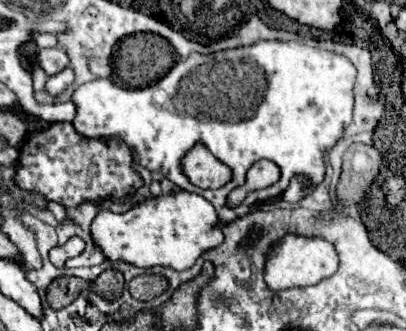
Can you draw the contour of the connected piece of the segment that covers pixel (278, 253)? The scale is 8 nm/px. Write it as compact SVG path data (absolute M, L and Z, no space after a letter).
M286 235L280 239L280 243L270 251L268 261L266 261L266 271L264 279L270 289L280 291L288 287L304 287L304 285L314 285L320 279L326 279L332 275L338 267L338 255L332 243L320 239L320 237L296 237L296 235Z

